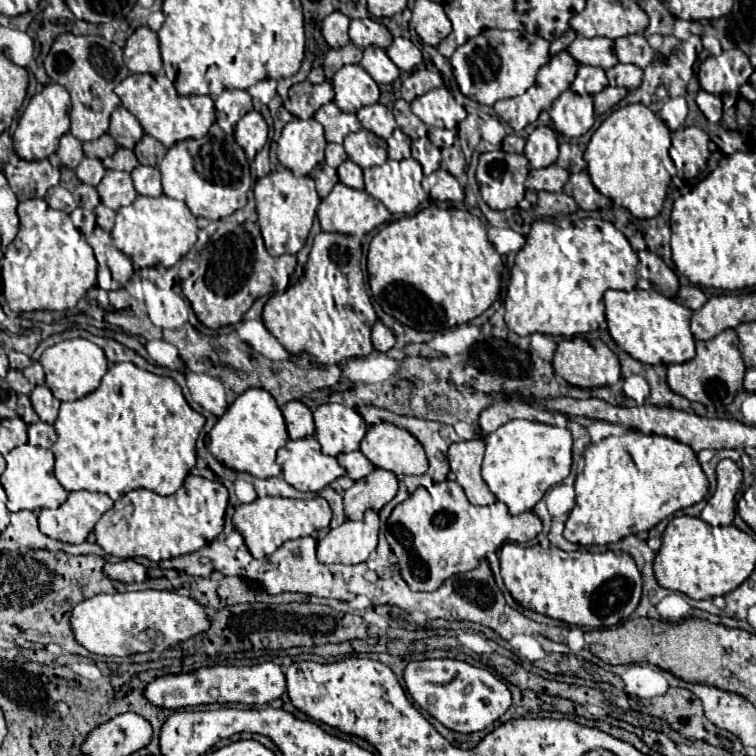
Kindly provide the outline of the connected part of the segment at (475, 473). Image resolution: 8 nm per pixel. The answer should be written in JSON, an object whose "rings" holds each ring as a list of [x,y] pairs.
{"rings":[[[483,439],[459,441],[449,447],[449,465],[457,477],[457,483],[463,487],[467,499],[473,505],[491,505],[497,497],[489,491],[487,483],[481,477],[481,463],[485,455]]]}

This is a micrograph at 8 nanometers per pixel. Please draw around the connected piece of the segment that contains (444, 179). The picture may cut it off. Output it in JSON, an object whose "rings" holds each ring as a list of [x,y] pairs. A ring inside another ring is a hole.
{"rings":[[[443,169],[425,176],[421,184],[432,200],[463,201],[463,189],[461,189],[459,181]]]}

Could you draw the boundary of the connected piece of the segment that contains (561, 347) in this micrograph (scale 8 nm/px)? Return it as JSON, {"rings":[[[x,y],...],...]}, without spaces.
{"rings":[[[585,337],[563,339],[557,345],[557,351],[555,351],[555,357],[553,357],[553,369],[567,383],[571,383],[575,387],[583,387],[583,389],[593,389],[593,387],[603,387],[603,385],[615,385],[621,379],[619,359],[617,359],[617,355],[601,339],[593,339],[593,345]]]}

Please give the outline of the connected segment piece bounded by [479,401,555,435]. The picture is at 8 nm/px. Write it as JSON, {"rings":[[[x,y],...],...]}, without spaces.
{"rings":[[[495,401],[493,405],[489,405],[485,411],[481,411],[479,415],[479,427],[483,431],[483,435],[493,433],[495,429],[499,429],[501,425],[505,425],[511,419],[529,419],[529,421],[539,421],[539,423],[549,423],[553,425],[553,415],[549,411],[537,409],[529,403],[523,401]]]}

